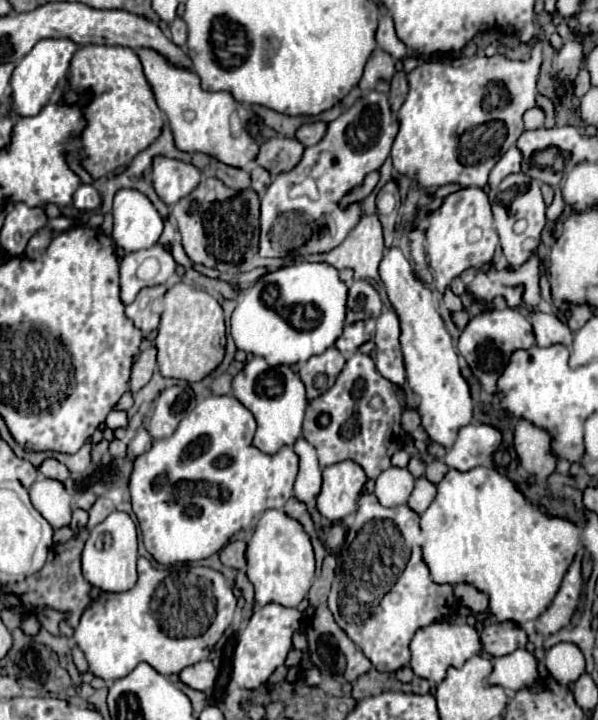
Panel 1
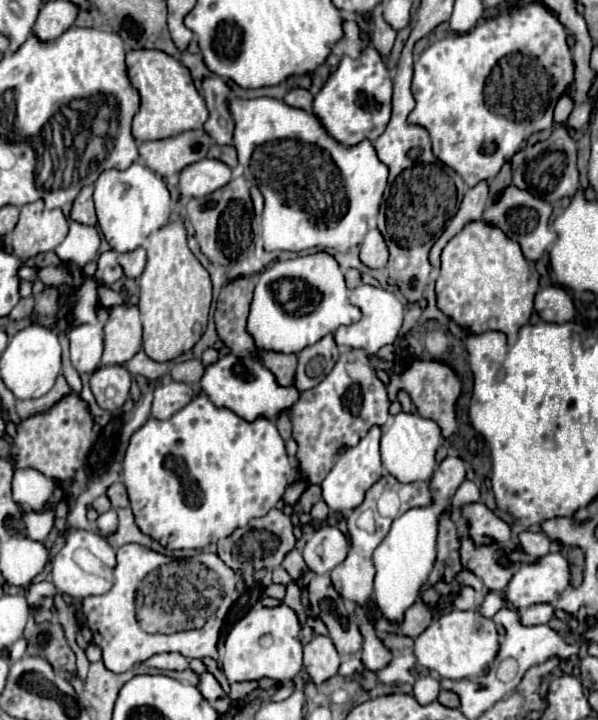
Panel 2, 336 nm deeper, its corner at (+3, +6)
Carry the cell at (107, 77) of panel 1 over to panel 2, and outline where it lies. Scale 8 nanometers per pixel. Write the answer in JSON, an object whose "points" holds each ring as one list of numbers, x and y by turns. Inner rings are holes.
{"points":[[130,50,126,54,126,72,130,84,140,92,140,108,132,120,136,142,164,140,186,130,196,130,208,118,204,98,196,92,188,68,160,50]]}

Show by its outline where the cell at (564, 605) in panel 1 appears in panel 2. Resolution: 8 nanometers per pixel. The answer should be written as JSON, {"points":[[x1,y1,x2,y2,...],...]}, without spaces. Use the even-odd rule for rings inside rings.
{"points":[[548,552,534,562,522,562,514,572,504,598,516,606,526,608,532,604,554,604,570,582,568,562,560,552]]}

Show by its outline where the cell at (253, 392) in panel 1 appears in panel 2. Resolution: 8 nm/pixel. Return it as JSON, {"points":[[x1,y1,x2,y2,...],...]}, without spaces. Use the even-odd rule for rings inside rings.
{"points":[[226,354,226,356,222,356,216,364,206,366,200,386,216,406,228,408,248,422,254,422,258,418,276,420,276,418,280,418,280,414,284,410,292,408,292,404,300,396,300,392,294,386,280,386,276,376,260,362,258,354,248,354,248,356]]}

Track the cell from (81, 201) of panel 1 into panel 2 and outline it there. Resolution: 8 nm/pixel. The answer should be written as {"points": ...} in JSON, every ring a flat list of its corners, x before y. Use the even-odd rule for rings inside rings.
{"points":[[84,186,84,188,80,190,78,198,74,200,72,214,70,214,70,218,72,218,74,222,90,224,90,226,94,226,94,224,96,224,96,210,94,210,92,192,94,192,94,186]]}

